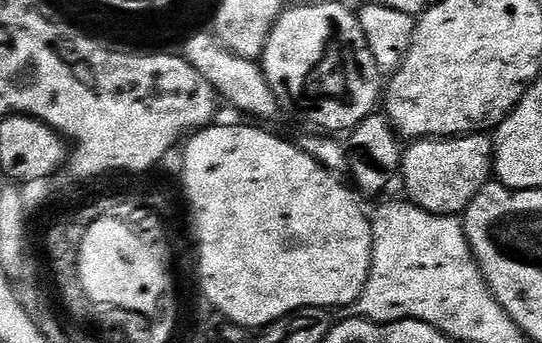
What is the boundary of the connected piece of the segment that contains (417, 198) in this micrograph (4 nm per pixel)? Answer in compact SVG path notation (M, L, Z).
M478 132L452 138L423 138L404 147L400 181L405 181L408 201L432 214L464 215L475 196L488 186L493 169L493 139Z

